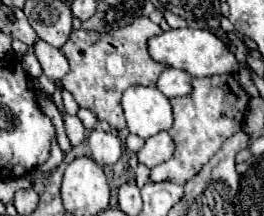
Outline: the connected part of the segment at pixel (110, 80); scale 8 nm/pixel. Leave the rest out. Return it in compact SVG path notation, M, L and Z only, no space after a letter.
M140 17L124 29L114 29L110 33L72 31L70 39L60 47L70 63L70 73L62 79L62 87L74 95L80 107L90 109L98 121L108 121L114 131L120 131L126 125L120 107L122 93L130 85L156 85L158 75L166 69L162 63L154 63L146 51L146 41L150 35L158 33L162 33L162 29L148 17Z

